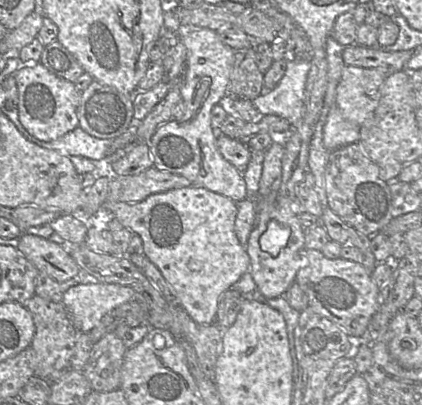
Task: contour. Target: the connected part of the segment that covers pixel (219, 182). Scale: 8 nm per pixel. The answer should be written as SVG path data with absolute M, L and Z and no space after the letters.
M182 28L178 35L187 50L180 86L186 113L179 121L171 119L162 124L149 140L153 167L183 176L191 182L191 186L204 187L234 202L244 200L248 193L243 175L219 152L211 126L213 107L228 93L235 50L224 44L217 32L209 28Z

